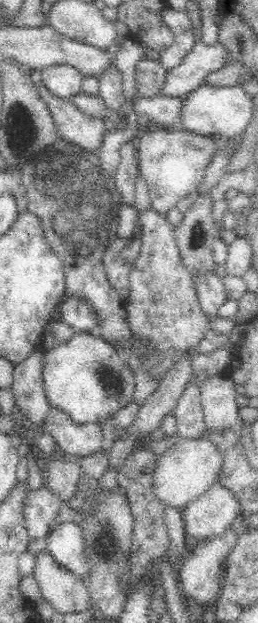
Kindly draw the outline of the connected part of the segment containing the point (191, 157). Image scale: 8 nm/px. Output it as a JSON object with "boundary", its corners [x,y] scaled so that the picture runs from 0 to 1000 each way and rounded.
{"boundary":[[[581,204],[547,212],[527,222],[539,278],[566,289],[593,335],[643,345],[690,329],[690,323],[756,307],[810,260],[837,246],[876,242],[876,236],[899,236],[884,225],[822,225],[822,220],[767,218],[694,207]]]}

